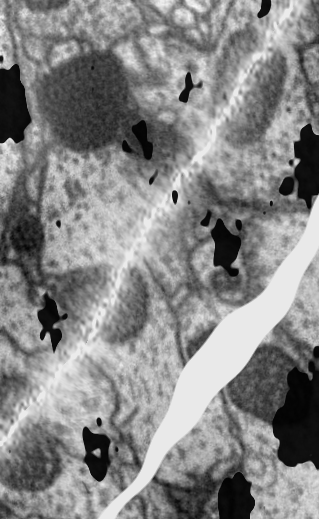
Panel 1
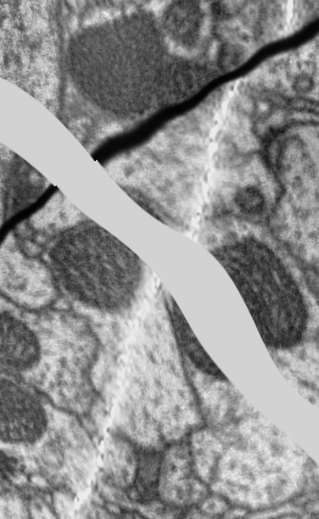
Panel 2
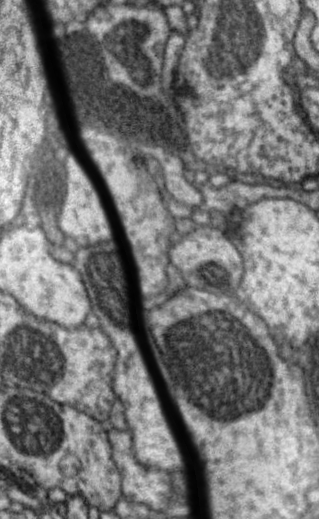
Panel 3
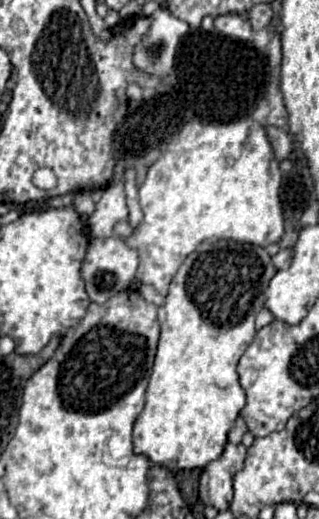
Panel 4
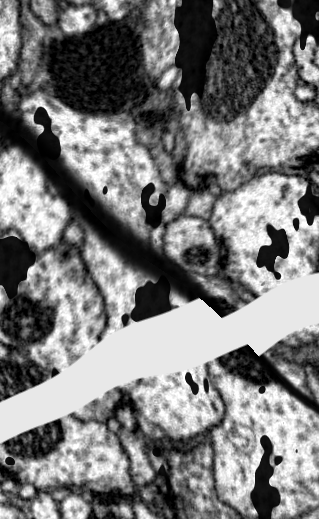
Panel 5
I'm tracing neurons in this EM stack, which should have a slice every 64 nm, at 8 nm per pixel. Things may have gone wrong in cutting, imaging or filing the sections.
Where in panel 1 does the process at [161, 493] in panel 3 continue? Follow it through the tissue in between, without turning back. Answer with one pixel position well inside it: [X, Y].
[162, 514]

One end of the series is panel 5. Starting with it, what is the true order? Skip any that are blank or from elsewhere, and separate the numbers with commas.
5, 1, 4, 2, 3

